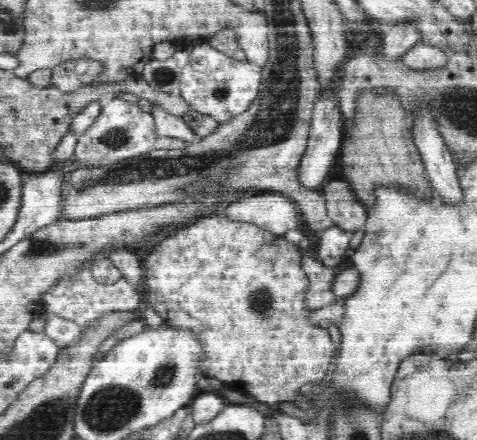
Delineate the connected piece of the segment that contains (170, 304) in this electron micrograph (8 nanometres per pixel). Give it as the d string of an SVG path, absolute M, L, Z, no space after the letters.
M214 213L197 220L197 223L181 229L173 229L173 235L168 235L159 245L155 246L151 255L143 259L141 263L145 270L143 278L148 289L149 303L153 305L155 312L167 326L181 327L184 330L195 331L203 342L204 349L207 350L207 359L203 361L203 369L209 377L217 378L229 389L241 394L251 395L252 399L265 403L269 406L292 405L292 401L299 397L299 387L305 383L313 383L315 379L321 379L328 374L330 361L333 361L333 341L327 328L313 325L311 313L313 311L305 308L304 300L307 288L305 272L301 269L301 260L304 253L298 246L289 243L283 236L275 235L270 231L257 227L255 224L231 221L223 213Z

